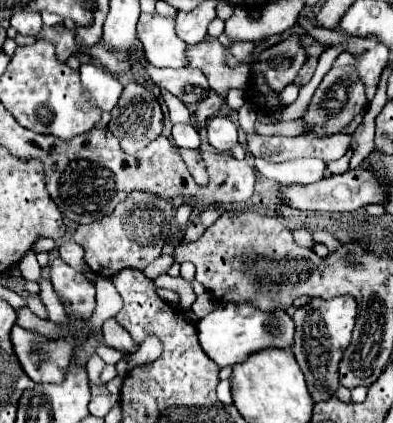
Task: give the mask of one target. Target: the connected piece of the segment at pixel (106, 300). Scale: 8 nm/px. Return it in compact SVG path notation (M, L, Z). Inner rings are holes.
M97 276L95 288L97 288L97 308L93 316L87 320L87 326L93 332L101 332L101 324L121 310L121 296L113 288L111 280L103 276Z

